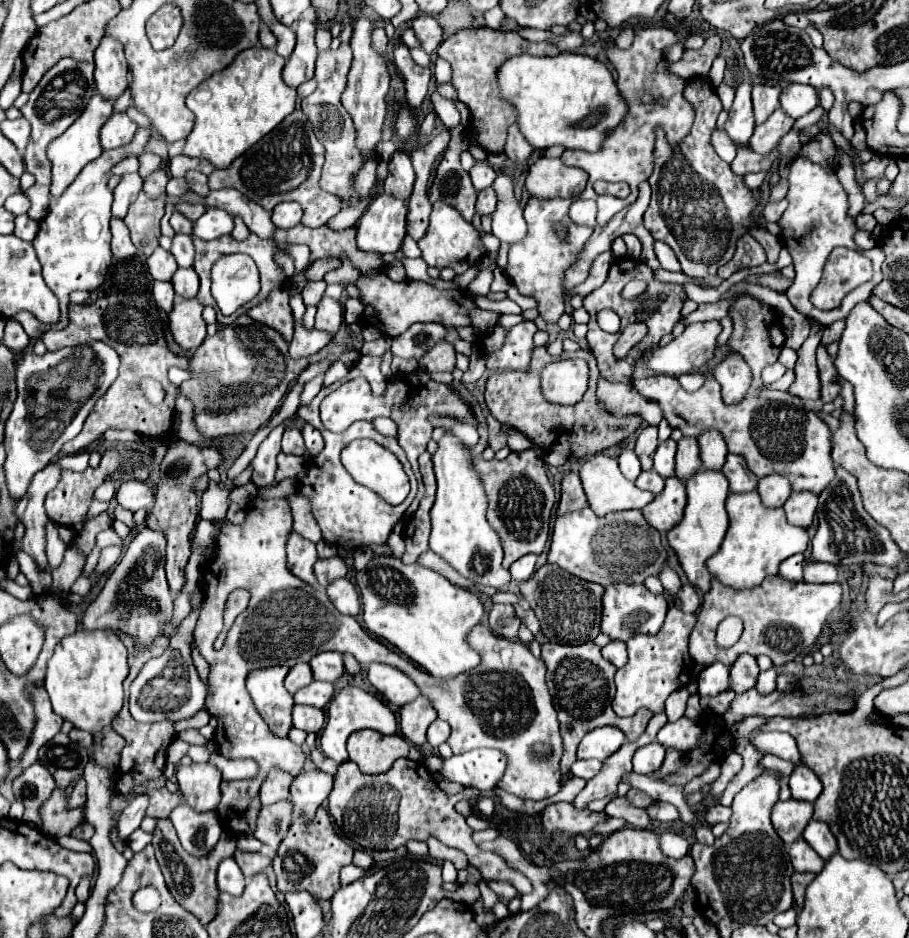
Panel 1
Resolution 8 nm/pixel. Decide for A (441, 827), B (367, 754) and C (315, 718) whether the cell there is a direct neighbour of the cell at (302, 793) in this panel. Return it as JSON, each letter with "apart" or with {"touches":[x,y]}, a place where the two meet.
{"A":{"touches":[332,787]},"B":"apart","C":"apart"}

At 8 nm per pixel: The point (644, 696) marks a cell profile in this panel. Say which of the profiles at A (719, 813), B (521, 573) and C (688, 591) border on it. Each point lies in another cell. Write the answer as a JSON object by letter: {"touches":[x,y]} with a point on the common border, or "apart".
{"A":"apart","B":"apart","C":{"touches":[683,610]}}

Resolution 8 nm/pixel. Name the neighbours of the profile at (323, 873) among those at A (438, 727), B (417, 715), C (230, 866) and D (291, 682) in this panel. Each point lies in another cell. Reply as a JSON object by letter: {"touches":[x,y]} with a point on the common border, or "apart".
{"A":"apart","B":"apart","C":"apart","D":"apart"}

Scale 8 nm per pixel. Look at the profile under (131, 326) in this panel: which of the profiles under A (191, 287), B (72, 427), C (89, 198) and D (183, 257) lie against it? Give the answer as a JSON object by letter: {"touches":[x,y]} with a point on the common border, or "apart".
{"A":"apart","B":{"touches":[105,391]},"C":{"touches":[63,327]},"D":"apart"}

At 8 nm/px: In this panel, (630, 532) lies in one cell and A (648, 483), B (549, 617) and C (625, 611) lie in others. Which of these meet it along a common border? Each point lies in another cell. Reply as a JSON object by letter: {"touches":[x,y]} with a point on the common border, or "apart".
{"A":"apart","B":{"touches":[575,575]},"C":{"touches":[624,583]}}

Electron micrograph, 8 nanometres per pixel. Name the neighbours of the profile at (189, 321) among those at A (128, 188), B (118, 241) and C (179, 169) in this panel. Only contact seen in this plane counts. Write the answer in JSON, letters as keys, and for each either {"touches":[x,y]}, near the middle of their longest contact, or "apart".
{"A":"apart","B":"apart","C":"apart"}

